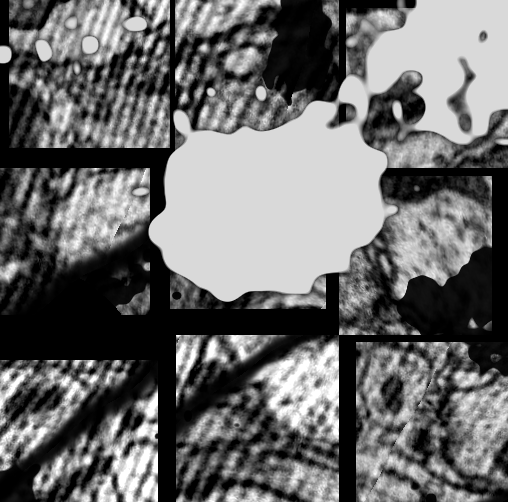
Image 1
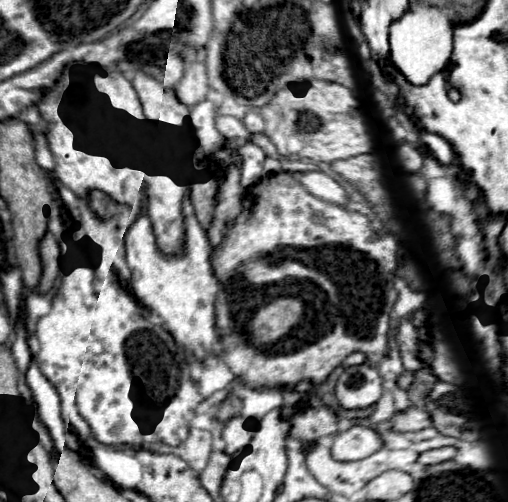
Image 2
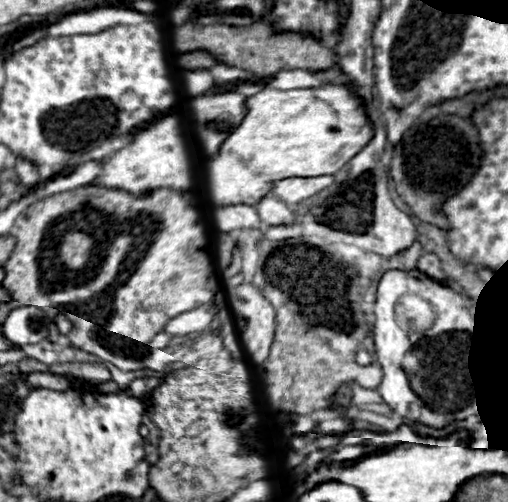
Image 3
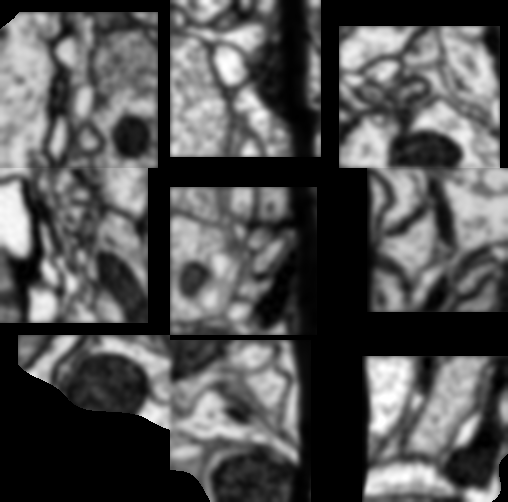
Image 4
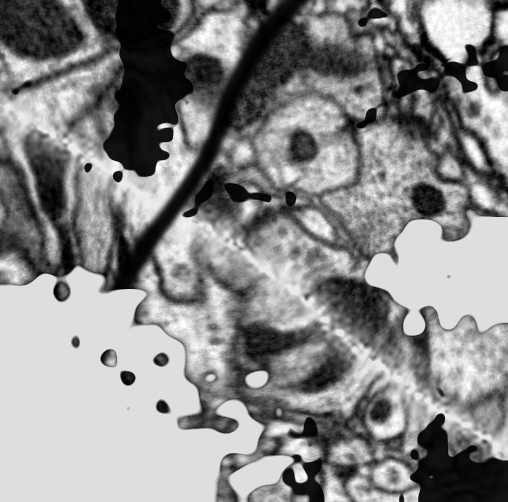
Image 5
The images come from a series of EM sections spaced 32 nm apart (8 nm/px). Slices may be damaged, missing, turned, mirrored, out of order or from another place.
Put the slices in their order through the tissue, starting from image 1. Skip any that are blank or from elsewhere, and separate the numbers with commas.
1, 3, 2, 5, 4

